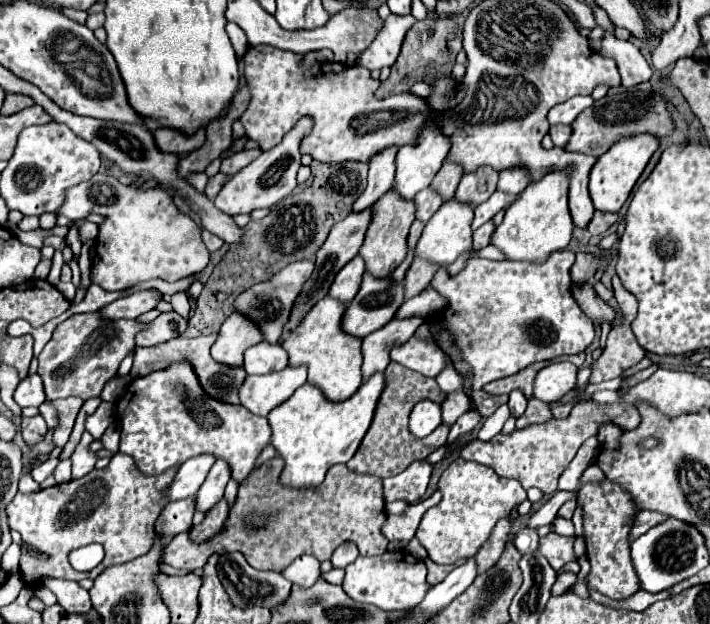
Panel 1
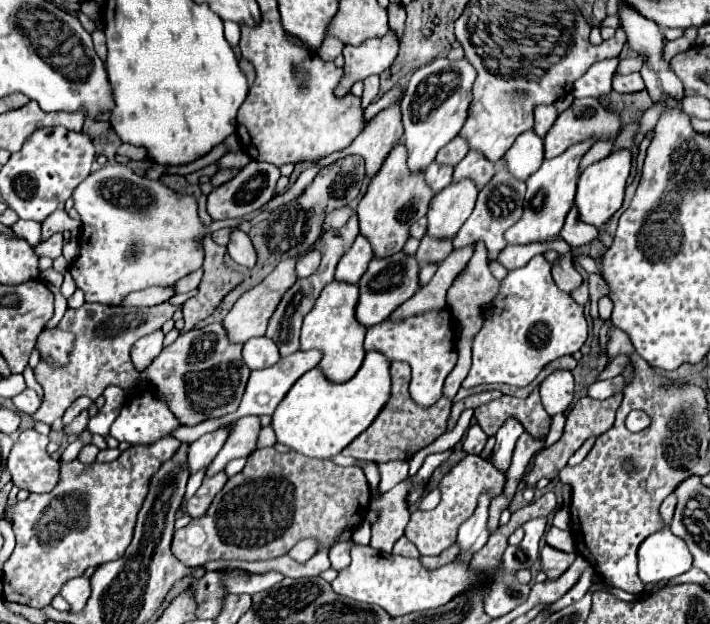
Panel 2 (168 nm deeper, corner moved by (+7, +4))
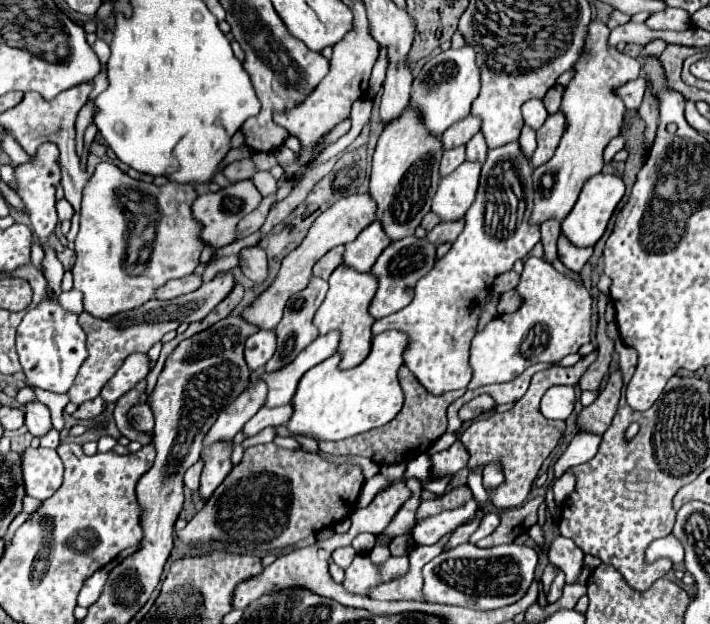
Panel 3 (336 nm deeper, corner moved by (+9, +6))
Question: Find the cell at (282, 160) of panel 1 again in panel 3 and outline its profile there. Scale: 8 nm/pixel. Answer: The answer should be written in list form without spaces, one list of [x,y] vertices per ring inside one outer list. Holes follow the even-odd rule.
[[[240,181],[240,183],[234,183],[226,189],[220,189],[218,193],[200,195],[192,205],[192,215],[202,225],[200,241],[204,245],[212,247],[212,251],[218,251],[218,249],[234,243],[236,241],[236,227],[238,227],[240,219],[244,215],[248,215],[250,211],[254,211],[260,201],[262,201],[262,195],[252,185],[252,181]]]

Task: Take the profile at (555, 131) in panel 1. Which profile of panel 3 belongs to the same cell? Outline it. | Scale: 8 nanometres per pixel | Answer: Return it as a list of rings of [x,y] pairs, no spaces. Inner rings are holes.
[[[540,99],[526,101],[526,105],[522,107],[522,113],[524,113],[524,123],[530,125],[532,129],[538,129],[548,117],[548,113],[546,113],[546,109],[544,109]]]

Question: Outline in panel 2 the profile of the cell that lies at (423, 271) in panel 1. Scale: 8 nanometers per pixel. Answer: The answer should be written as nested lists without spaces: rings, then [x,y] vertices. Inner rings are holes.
[[[424,237],[420,241],[420,247],[416,251],[416,261],[420,265],[424,263],[440,263],[442,259],[446,259],[452,251],[452,241],[450,239],[442,239],[442,241],[436,241],[436,239],[428,239]]]

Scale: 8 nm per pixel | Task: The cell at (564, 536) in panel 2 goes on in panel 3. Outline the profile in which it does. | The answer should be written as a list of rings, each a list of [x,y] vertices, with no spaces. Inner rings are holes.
[[[556,537],[554,543],[550,545],[548,549],[548,557],[550,557],[550,563],[560,567],[566,575],[566,583],[576,583],[580,573],[582,573],[582,559],[584,559],[584,553],[570,541],[570,539],[564,539],[564,537]]]

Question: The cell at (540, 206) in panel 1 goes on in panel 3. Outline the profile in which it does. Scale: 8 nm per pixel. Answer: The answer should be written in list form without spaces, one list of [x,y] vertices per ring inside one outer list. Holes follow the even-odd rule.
[[[598,19],[588,25],[582,55],[572,67],[574,77],[562,93],[560,111],[566,117],[566,131],[552,161],[534,169],[534,223],[546,221],[546,217],[558,217],[558,221],[562,221],[570,213],[584,183],[602,171],[604,147],[612,137],[620,135],[626,107],[616,95],[616,89],[632,79],[638,79],[642,65],[638,59],[620,53],[616,47],[610,47],[609,35],[610,29],[606,23]]]

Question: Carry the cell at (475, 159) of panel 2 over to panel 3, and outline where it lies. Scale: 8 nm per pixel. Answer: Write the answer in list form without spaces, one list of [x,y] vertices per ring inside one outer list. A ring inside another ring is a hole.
[[[476,133],[468,143],[466,143],[466,157],[470,161],[484,161],[486,159],[486,153],[488,153],[488,147],[486,147],[486,141],[482,137],[482,133]]]

